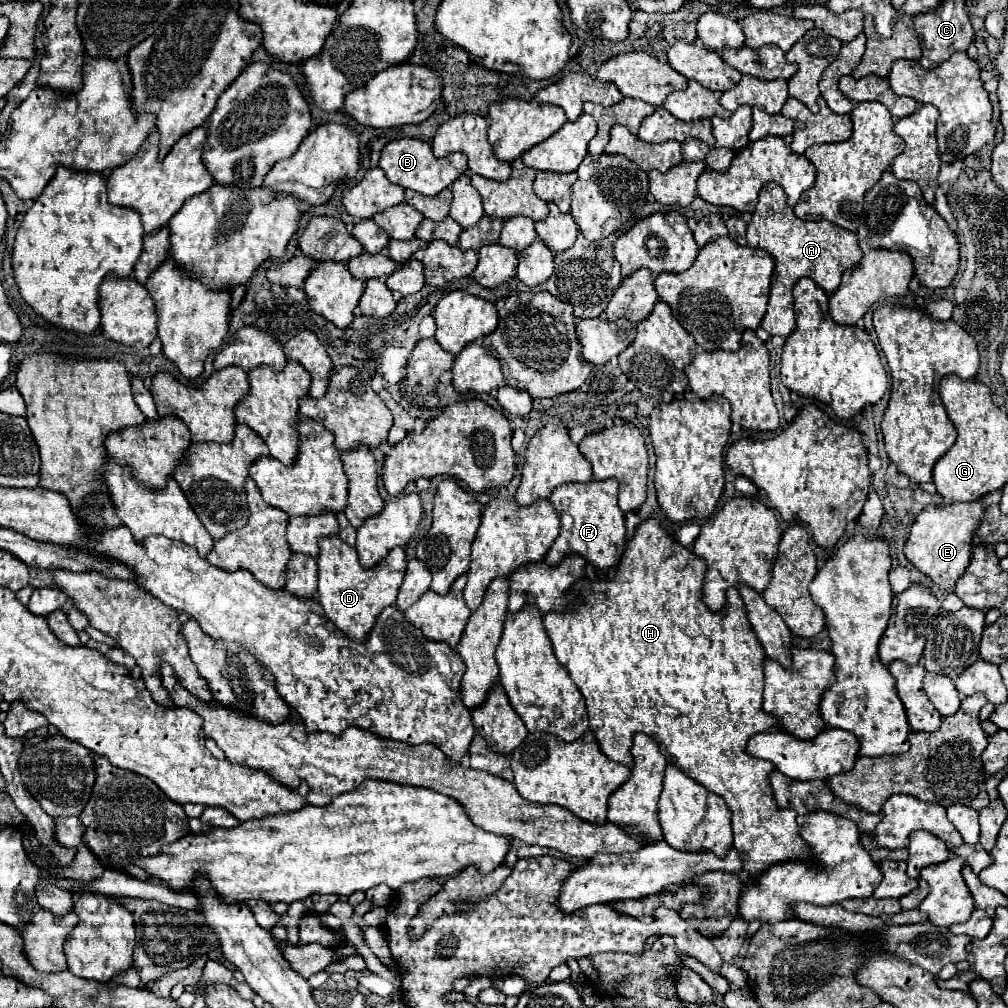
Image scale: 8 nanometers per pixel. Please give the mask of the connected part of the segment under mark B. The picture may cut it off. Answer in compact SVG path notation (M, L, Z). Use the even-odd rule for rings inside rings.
M402 137L402 139L394 139L388 145L384 145L382 153L380 153L380 163L378 167L384 171L384 175L388 177L390 183L400 185L404 189L414 189L422 195L438 195L442 189L450 187L450 183L468 169L466 165L466 157L464 153L450 153L444 159L434 157L432 147L428 141L422 139L414 139L414 137Z

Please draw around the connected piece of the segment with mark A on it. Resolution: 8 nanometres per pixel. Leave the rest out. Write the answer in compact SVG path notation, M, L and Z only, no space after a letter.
M772 181L760 189L758 205L756 211L752 213L752 221L748 223L746 237L750 247L768 251L776 263L772 287L770 287L768 311L760 323L760 327L766 329L770 335L788 337L794 331L796 321L794 321L794 305L792 305L792 287L800 277L810 277L826 293L832 293L840 285L842 273L862 259L856 233L846 231L826 219L822 221L798 219L792 207L788 205L784 189Z

